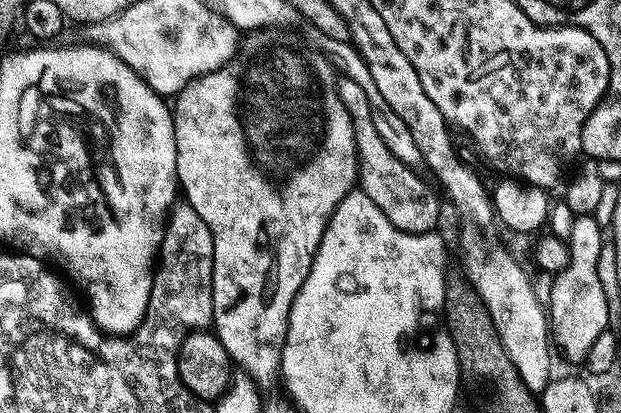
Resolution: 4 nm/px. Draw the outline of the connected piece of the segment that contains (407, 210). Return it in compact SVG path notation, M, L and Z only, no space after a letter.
M340 76L336 80L338 97L341 103L345 103L345 111L349 111L351 122L355 128L355 150L359 152L361 162L361 189L367 196L373 199L373 203L377 203L380 211L387 216L389 223L398 225L408 231L431 231L436 228L435 224L439 221L439 197L436 186L432 184L426 176L418 177L416 170L410 165L406 165L397 159L393 152L389 151L389 147L385 145L385 140L381 139L377 131L374 130L373 114L370 110L369 100L365 97L360 84L355 83L353 79Z

